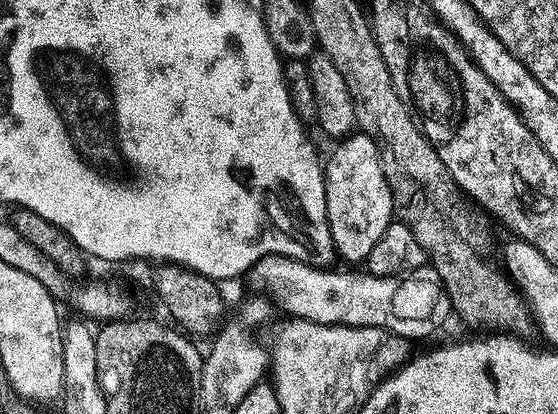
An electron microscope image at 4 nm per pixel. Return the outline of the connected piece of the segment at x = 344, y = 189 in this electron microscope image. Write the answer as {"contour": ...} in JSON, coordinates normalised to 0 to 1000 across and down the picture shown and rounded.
{"contour":[[[629,324],[609,336],[608,348],[582,386],[579,447],[586,481],[586,534],[593,548],[593,572],[609,621],[624,628],[624,640],[643,643],[656,630],[668,594],[704,539],[701,464],[681,415],[668,420],[633,420],[651,389],[677,389],[672,336],[649,324]]]}

